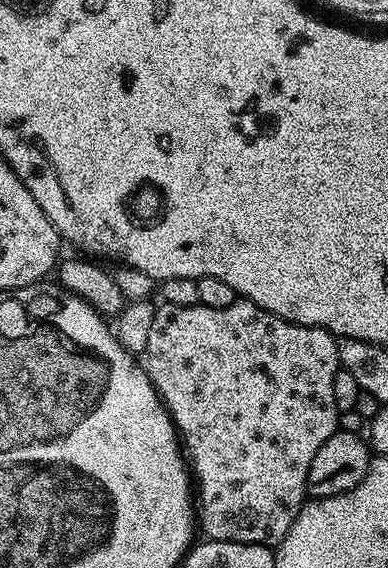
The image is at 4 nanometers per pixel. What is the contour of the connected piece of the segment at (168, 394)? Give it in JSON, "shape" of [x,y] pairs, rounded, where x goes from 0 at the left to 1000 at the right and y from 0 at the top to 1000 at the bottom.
{"shape":[[[613,525],[593,539],[544,542],[528,535],[500,539],[448,539],[415,533],[387,567],[387,602],[376,602],[376,653],[402,681],[402,692],[433,717],[443,739],[454,745],[459,766],[479,790],[492,829],[500,833],[500,900],[510,930],[534,949],[601,951],[626,958],[686,958],[709,961],[737,947],[758,912],[789,884],[789,861],[799,813],[820,799],[820,785],[840,778],[871,757],[869,724],[861,715],[861,658],[879,653],[871,630],[869,593],[840,577],[812,577],[796,570],[760,570],[724,556],[675,546],[655,532]]]}

